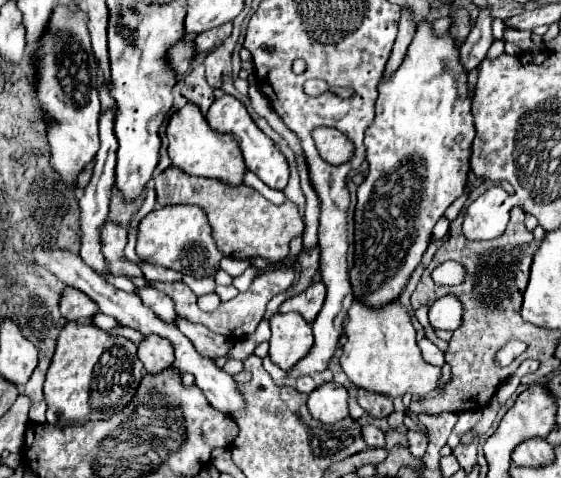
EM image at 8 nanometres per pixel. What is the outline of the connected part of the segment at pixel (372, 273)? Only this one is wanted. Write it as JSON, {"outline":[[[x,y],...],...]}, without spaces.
{"outline":[[[432,19],[422,21],[422,25],[416,25],[412,43],[396,73],[380,79],[376,119],[366,129],[364,137],[370,171],[366,181],[358,187],[358,205],[354,213],[356,257],[354,267],[350,269],[350,283],[354,297],[366,305],[382,307],[400,297],[402,287],[406,287],[430,243],[436,221],[464,193],[470,171],[472,139],[476,135],[470,103],[472,95],[468,89],[468,73],[460,63],[460,51],[454,39],[448,33],[436,35]]]}

